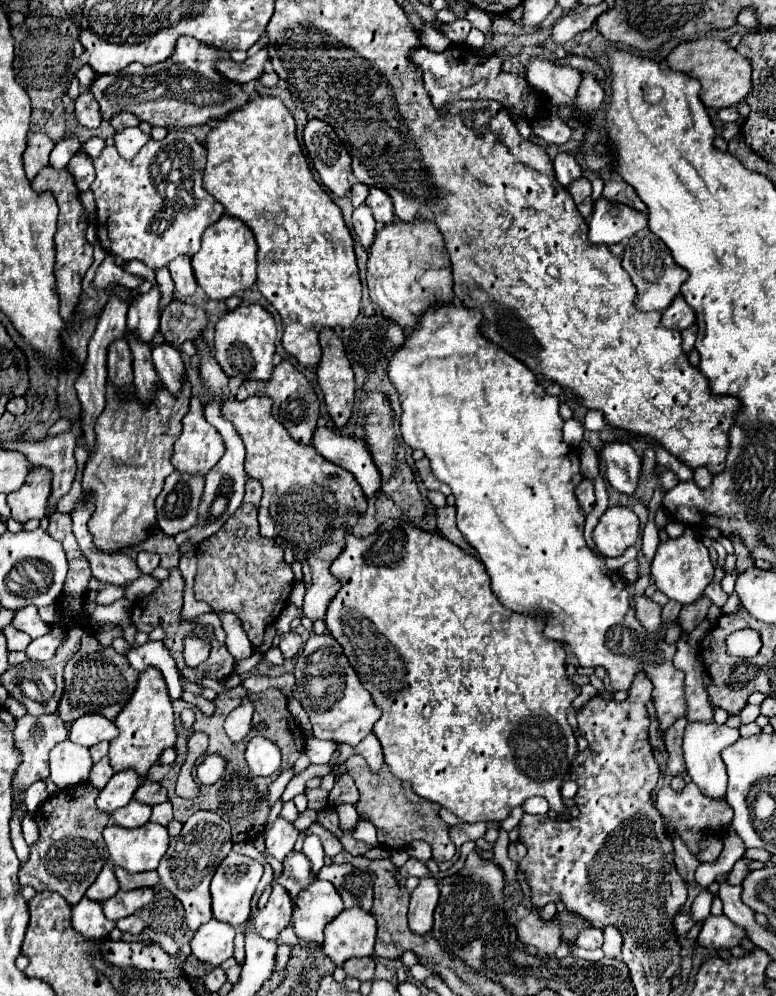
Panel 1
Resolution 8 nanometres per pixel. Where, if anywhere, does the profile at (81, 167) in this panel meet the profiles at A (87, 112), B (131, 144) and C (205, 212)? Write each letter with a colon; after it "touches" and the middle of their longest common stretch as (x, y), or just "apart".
A: apart
B: apart
C: touches (95, 174)

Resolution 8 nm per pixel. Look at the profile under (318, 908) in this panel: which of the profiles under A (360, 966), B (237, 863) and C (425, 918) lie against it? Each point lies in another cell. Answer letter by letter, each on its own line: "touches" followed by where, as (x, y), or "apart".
A: apart
B: apart
C: apart

